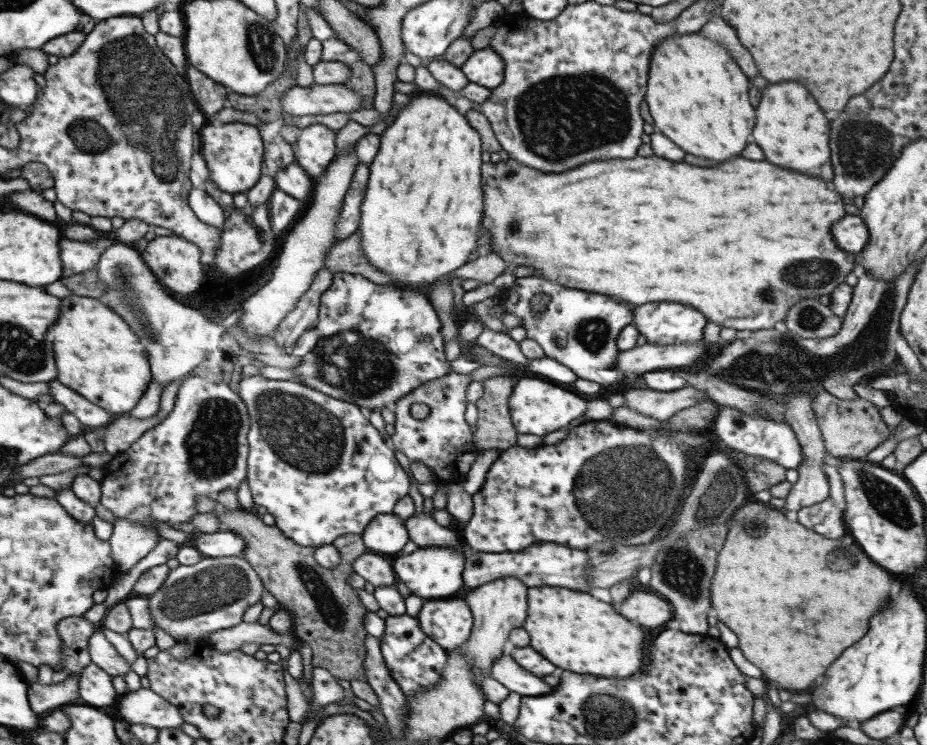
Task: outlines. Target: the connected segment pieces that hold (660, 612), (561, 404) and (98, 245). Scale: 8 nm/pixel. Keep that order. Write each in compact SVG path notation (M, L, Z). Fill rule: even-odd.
M633 592L619 604L619 612L627 620L635 620L647 628L655 628L672 618L668 602L652 592Z
M522 377L512 388L511 396L508 398L508 408L511 424L518 433L545 436L549 432L565 428L573 418L579 418L585 412L585 400L581 400L571 392L565 392L559 386L551 386L543 380Z
M99 233L95 242L75 240L61 240L59 242L59 256L63 264L63 278L81 274L96 266L99 255L115 242L111 234Z

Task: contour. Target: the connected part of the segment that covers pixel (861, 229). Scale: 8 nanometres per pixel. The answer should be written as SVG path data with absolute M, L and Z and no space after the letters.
M843 216L831 228L835 244L845 252L859 252L866 244L868 232L859 216Z

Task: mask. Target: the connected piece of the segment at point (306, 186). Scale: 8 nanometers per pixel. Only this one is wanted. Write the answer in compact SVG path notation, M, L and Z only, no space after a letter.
M294 163L277 170L273 177L277 189L300 200L304 205L309 201L313 188L313 178Z

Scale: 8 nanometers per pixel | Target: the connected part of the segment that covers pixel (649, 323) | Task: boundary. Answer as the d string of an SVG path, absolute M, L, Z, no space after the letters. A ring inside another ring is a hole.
M661 302L661 304L641 304L632 311L633 324L639 334L645 336L647 344L693 344L697 340L702 340L701 332L703 326L707 324L701 312L675 304L675 302Z

